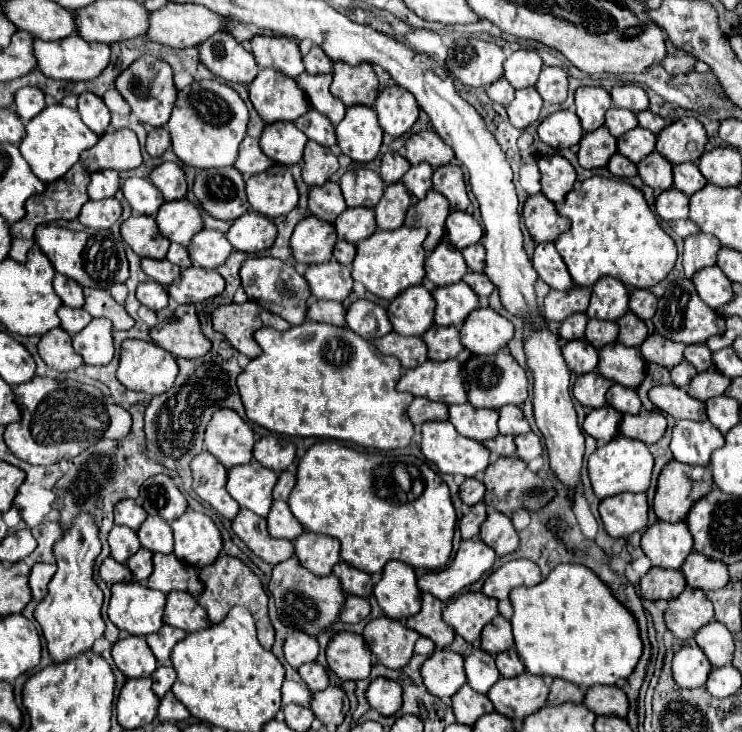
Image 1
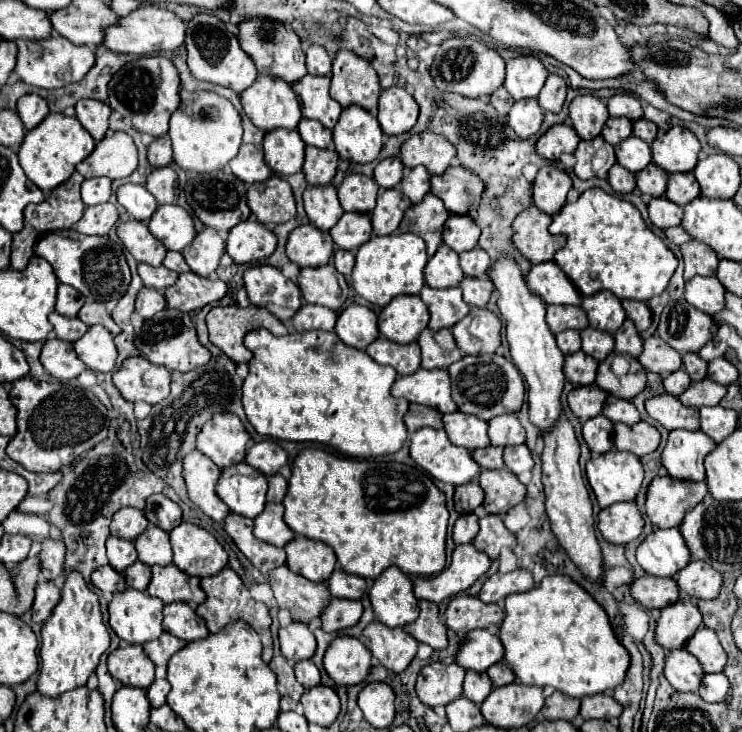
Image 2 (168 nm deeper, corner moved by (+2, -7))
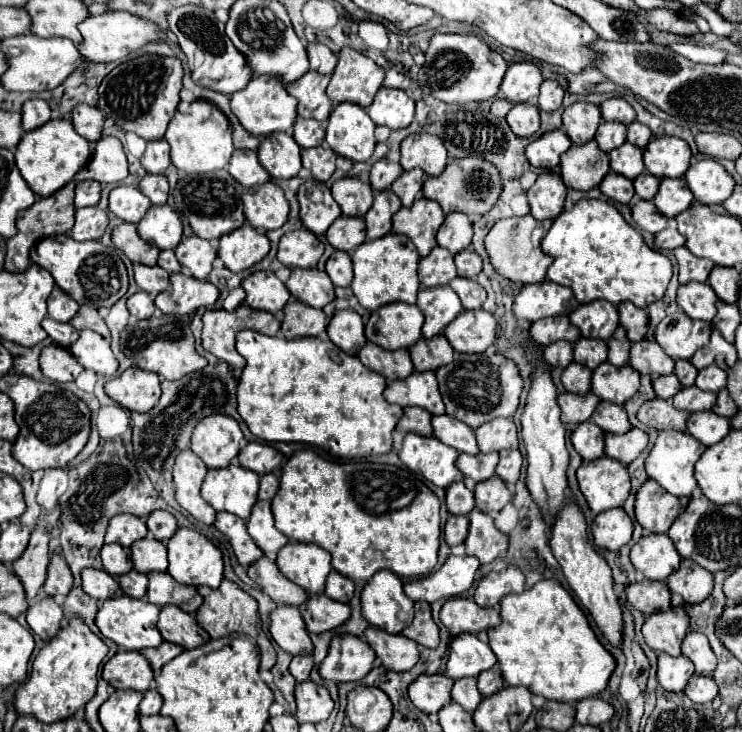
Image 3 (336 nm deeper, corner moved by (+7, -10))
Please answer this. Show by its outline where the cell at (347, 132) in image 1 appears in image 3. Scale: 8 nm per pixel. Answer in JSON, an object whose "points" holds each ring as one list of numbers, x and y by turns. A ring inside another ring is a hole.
{"points":[[338,103,328,119,328,127,326,127,326,143,332,147,332,151,336,155,348,157,350,161,368,161,374,147,376,147,376,139,374,139,374,121,368,117,364,107,358,107,356,103]]}

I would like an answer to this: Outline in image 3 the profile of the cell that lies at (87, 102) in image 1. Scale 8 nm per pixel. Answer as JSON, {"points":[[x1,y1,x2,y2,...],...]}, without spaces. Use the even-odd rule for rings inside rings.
{"points":[[76,105,72,109,72,125,74,125,78,135,82,135,90,143,96,143,100,139,100,131,102,131,102,125,104,125,104,115,96,107]]}

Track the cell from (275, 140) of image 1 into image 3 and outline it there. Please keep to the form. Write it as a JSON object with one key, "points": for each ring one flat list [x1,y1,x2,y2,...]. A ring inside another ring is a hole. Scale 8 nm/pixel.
{"points":[[270,133,262,137,258,159,272,179,292,179,302,169,300,147,288,133]]}

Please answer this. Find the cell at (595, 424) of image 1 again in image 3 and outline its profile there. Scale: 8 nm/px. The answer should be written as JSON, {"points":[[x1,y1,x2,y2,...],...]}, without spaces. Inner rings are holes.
{"points":[[592,421,578,425,572,431,570,441,584,461,592,461,592,459,598,459,604,455,604,433]]}

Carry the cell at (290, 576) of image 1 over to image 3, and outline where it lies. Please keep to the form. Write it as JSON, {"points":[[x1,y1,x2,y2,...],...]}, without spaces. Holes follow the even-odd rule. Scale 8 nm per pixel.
{"points":[[260,557,258,561,254,561,252,565,248,565,248,569,246,569,246,573,248,573,248,577,254,581,254,583,258,583,260,587,262,587,262,591,264,593,268,593,278,605,302,605,304,601,306,601,306,593,298,587,298,585,294,585,294,583,290,583,290,579,286,579,280,571,278,571,278,567,276,567,276,563,270,559,270,557]]}

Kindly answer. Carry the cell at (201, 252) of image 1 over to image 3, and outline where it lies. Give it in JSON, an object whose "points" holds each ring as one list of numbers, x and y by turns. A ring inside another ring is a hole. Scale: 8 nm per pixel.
{"points":[[192,235,178,243,176,257,182,263,182,267,186,267,196,279,206,279,208,273,212,271,216,249,210,245,210,241]]}

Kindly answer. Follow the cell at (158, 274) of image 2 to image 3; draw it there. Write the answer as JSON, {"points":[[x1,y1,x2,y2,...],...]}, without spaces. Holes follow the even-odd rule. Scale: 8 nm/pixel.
{"points":[[134,263,134,279,136,285,152,295,158,295,162,291,166,291,166,287,170,287,170,273,164,271,162,267,148,267,148,265,140,265]]}

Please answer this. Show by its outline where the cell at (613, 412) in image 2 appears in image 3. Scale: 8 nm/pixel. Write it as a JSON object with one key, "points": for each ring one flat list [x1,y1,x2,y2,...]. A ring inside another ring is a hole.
{"points":[[606,401,598,403,598,407,590,419,606,433,626,433,632,427,624,407,614,405,614,403,606,403]]}

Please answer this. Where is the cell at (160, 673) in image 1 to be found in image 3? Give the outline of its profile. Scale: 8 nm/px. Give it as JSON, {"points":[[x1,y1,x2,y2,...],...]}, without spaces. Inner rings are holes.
{"points":[[150,689,144,693,144,699,140,703,140,713,142,715,158,715,162,707,162,697,156,689]]}

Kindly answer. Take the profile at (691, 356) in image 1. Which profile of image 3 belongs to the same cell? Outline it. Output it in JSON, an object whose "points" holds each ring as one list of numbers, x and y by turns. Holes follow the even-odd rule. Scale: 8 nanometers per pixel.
{"points":[[676,361,674,375,680,379,680,383,682,383,684,387,692,387,692,385,694,385,694,381,696,381,698,369,696,369,690,361]]}

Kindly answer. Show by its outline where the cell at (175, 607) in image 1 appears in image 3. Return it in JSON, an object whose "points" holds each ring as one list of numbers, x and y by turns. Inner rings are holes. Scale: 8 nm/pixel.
{"points":[[174,605,162,607,158,631,160,631,164,641,176,643,184,649,200,647,200,645,210,641,210,635,196,623,196,619]]}

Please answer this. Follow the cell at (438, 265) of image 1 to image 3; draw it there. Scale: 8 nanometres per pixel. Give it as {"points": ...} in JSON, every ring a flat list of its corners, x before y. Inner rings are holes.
{"points":[[434,247,428,257,420,259,418,263,418,277,424,287,438,287,448,285,450,279,456,277,454,257,444,247]]}

